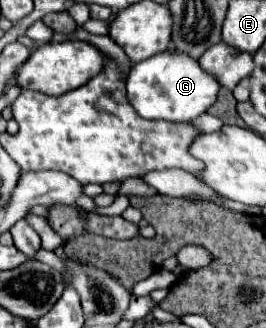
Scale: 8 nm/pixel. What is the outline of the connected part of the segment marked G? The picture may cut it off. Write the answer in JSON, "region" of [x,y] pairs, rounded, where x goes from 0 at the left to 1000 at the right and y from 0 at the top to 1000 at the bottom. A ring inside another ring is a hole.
{"region":[[[602,159],[489,207],[474,274],[481,274],[481,311],[534,360],[714,372],[752,348],[767,348],[782,323],[812,311],[827,256],[812,250],[812,238],[752,213],[744,183],[722,183],[677,159],[654,159],[654,165]]]}

